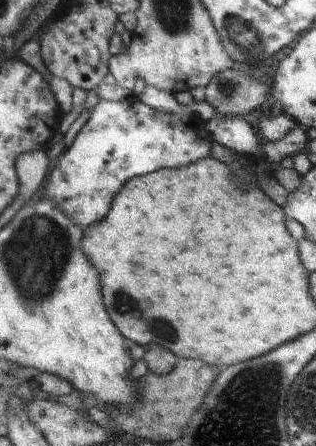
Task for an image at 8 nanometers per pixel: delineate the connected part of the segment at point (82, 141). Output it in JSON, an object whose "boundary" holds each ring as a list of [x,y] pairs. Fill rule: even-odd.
{"boundary":[[[136,96],[118,102],[100,99],[91,111],[86,124],[77,133],[71,147],[60,161],[51,166],[45,193],[49,193],[54,200],[57,199],[59,206],[77,223],[81,223],[84,229],[93,225],[95,221],[101,221],[103,215],[109,213],[115,195],[131,178],[159,171],[163,167],[177,169],[177,167],[197,163],[210,155],[213,142],[214,139],[205,128],[204,122],[195,114],[170,114],[158,111],[141,102]]]}

